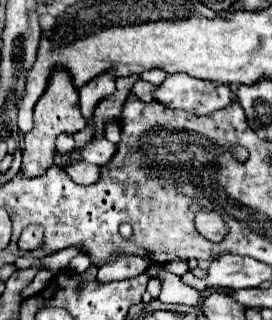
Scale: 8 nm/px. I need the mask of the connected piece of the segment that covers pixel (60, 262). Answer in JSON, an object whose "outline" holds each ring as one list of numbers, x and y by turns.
{"outline":[[79,244,79,246,65,248,65,250,59,250,59,252,53,252,49,258,45,258,45,260,43,260,43,268,51,270,53,274,57,274,57,272,65,270,65,268,67,268,67,264,69,264,69,260,71,260,71,258,75,258,77,254,83,254,81,244]]}

